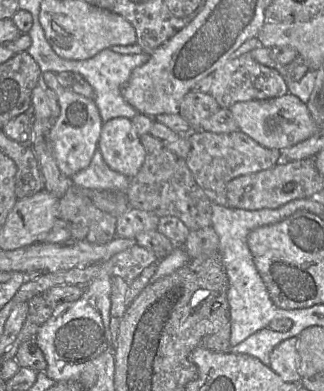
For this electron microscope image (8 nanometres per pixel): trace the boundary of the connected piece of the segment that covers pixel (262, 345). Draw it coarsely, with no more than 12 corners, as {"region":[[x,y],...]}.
{"region":[[261,329],[230,352],[253,356],[269,366],[273,349],[287,332]]}

